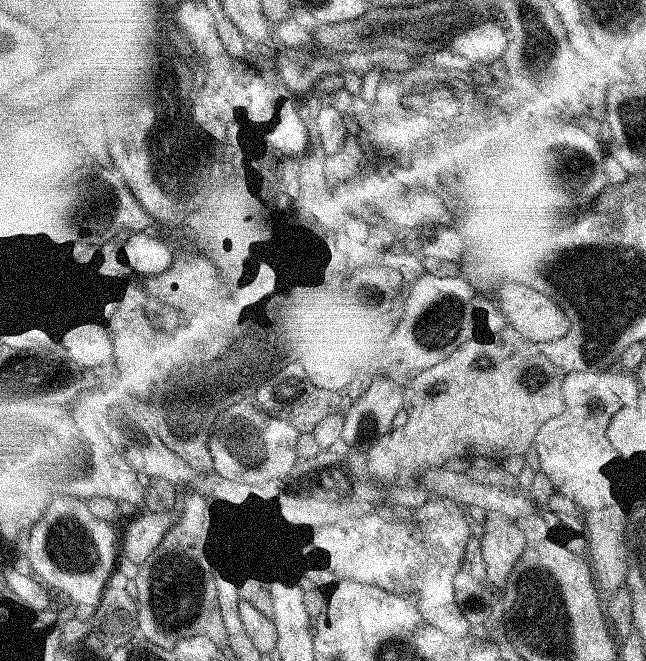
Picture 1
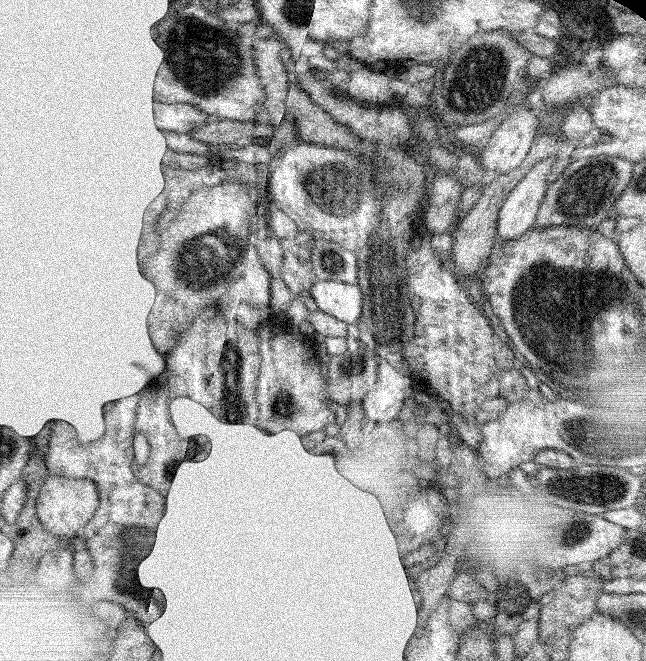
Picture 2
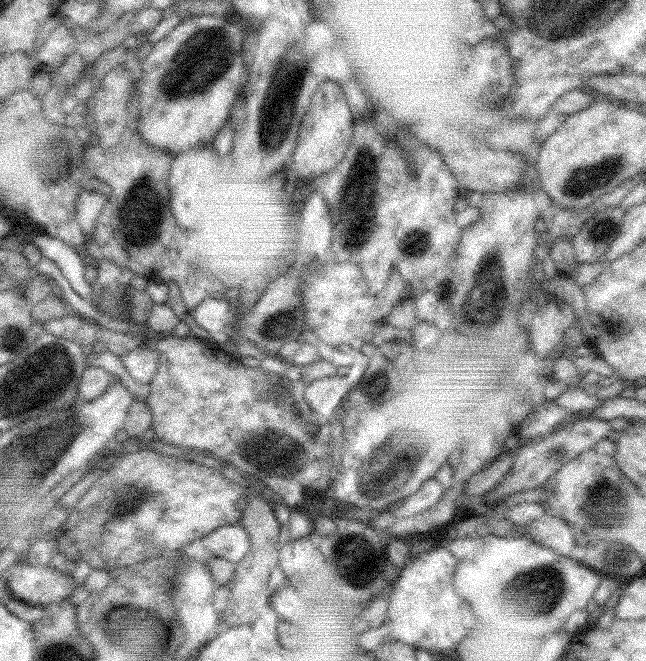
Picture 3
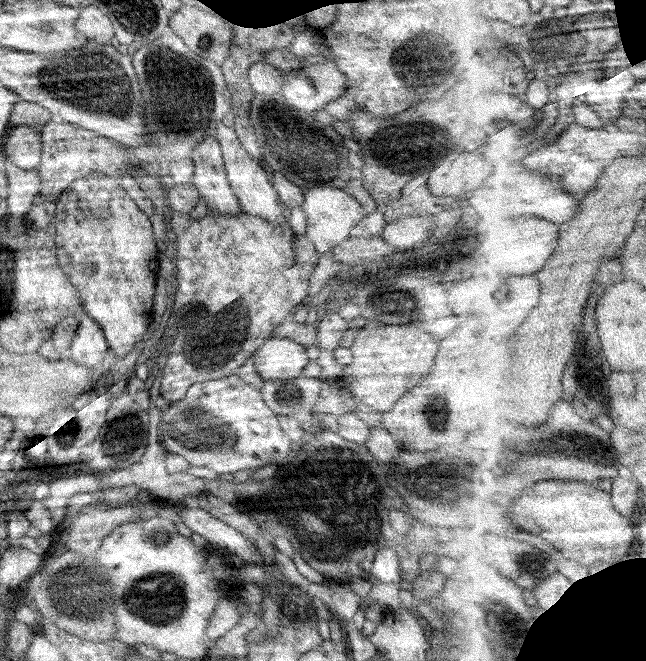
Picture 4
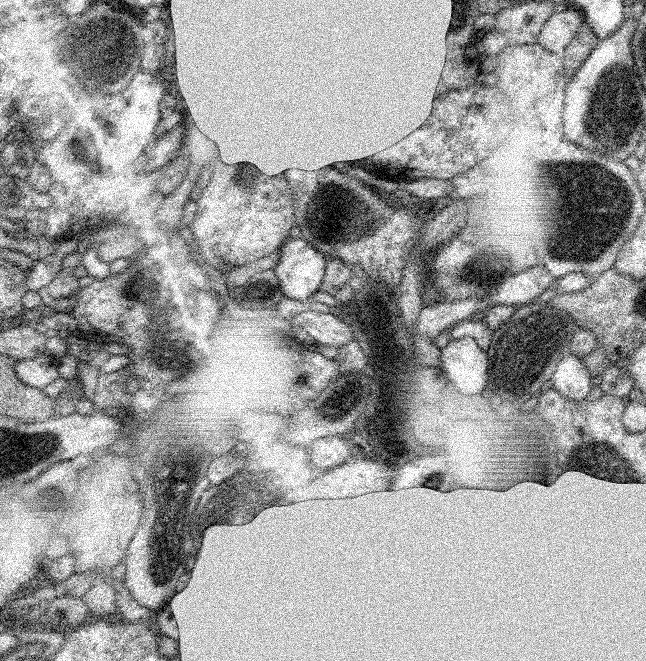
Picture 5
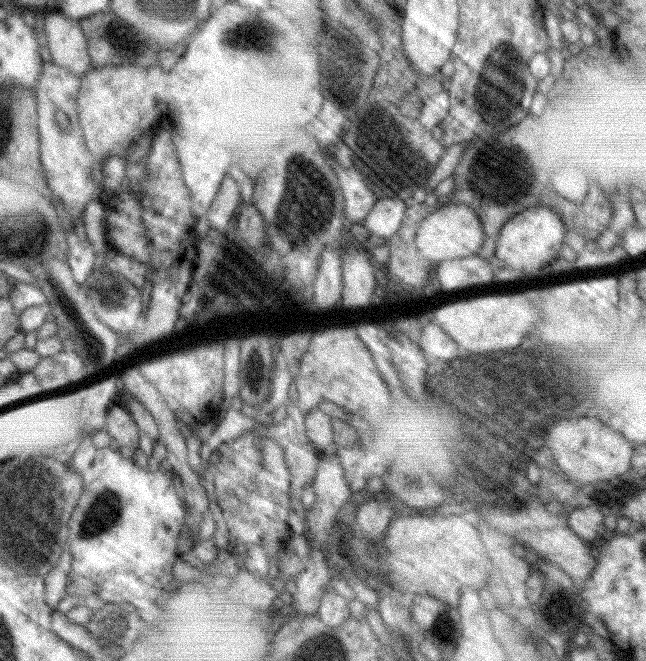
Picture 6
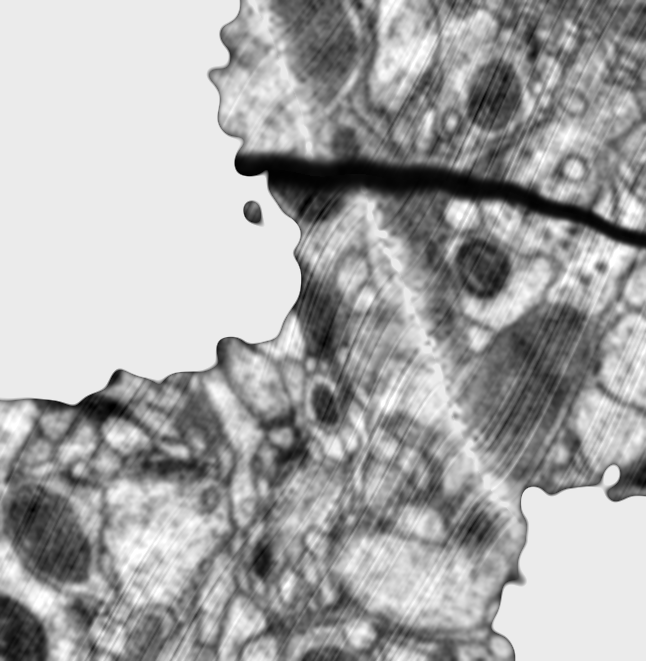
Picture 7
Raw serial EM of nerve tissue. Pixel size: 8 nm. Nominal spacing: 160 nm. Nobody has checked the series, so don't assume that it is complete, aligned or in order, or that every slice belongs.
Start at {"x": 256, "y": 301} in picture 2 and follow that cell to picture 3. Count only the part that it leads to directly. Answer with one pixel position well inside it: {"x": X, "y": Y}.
{"x": 432, "y": 307}

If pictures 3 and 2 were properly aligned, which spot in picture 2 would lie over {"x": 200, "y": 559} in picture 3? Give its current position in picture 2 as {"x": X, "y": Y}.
{"x": 556, "y": 194}

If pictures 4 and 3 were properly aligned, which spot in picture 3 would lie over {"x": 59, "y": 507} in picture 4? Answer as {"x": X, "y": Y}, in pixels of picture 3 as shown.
{"x": 393, "y": 624}

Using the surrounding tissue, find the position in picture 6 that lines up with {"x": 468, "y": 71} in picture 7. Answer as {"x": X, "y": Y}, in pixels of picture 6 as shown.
{"x": 482, "y": 60}

